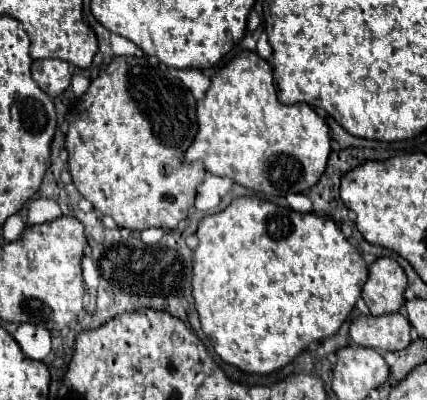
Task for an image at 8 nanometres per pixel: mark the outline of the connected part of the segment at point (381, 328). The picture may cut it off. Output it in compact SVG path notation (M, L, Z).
M395 312L383 316L355 316L349 326L349 336L359 346L379 352L397 352L409 346L409 330L409 320Z

